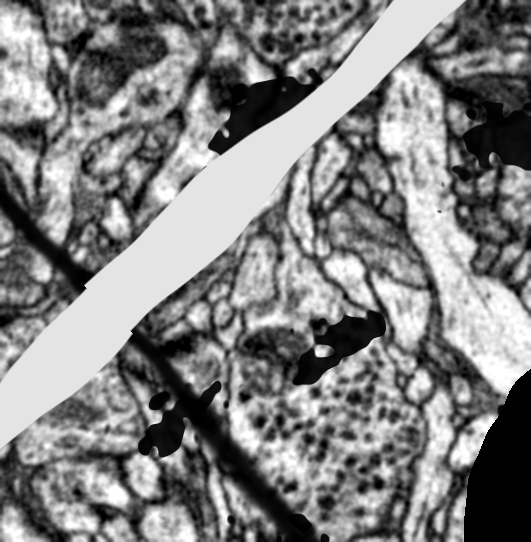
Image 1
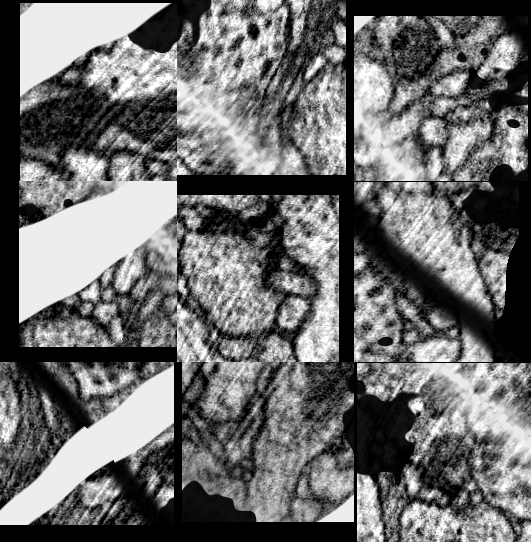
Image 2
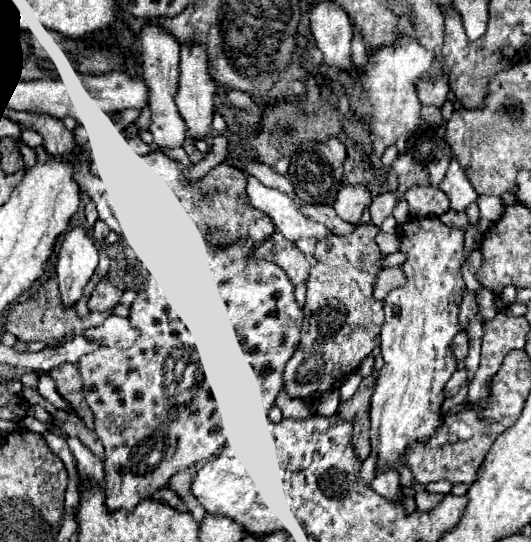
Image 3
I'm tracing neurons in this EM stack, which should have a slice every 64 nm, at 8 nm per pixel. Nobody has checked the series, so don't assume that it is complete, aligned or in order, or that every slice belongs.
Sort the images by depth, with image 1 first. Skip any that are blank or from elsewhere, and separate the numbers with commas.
1, 2, 3

